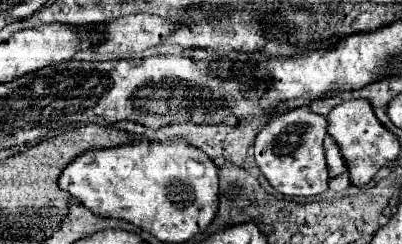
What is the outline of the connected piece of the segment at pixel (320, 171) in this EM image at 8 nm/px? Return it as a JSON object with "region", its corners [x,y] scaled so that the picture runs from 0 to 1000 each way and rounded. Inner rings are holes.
{"region":[[[741,439],[677,480],[672,504],[642,537],[632,570],[637,676],[692,791],[721,807],[776,807],[816,775],[816,684],[801,602],[811,520],[816,504],[801,471],[776,463],[766,439]]]}

